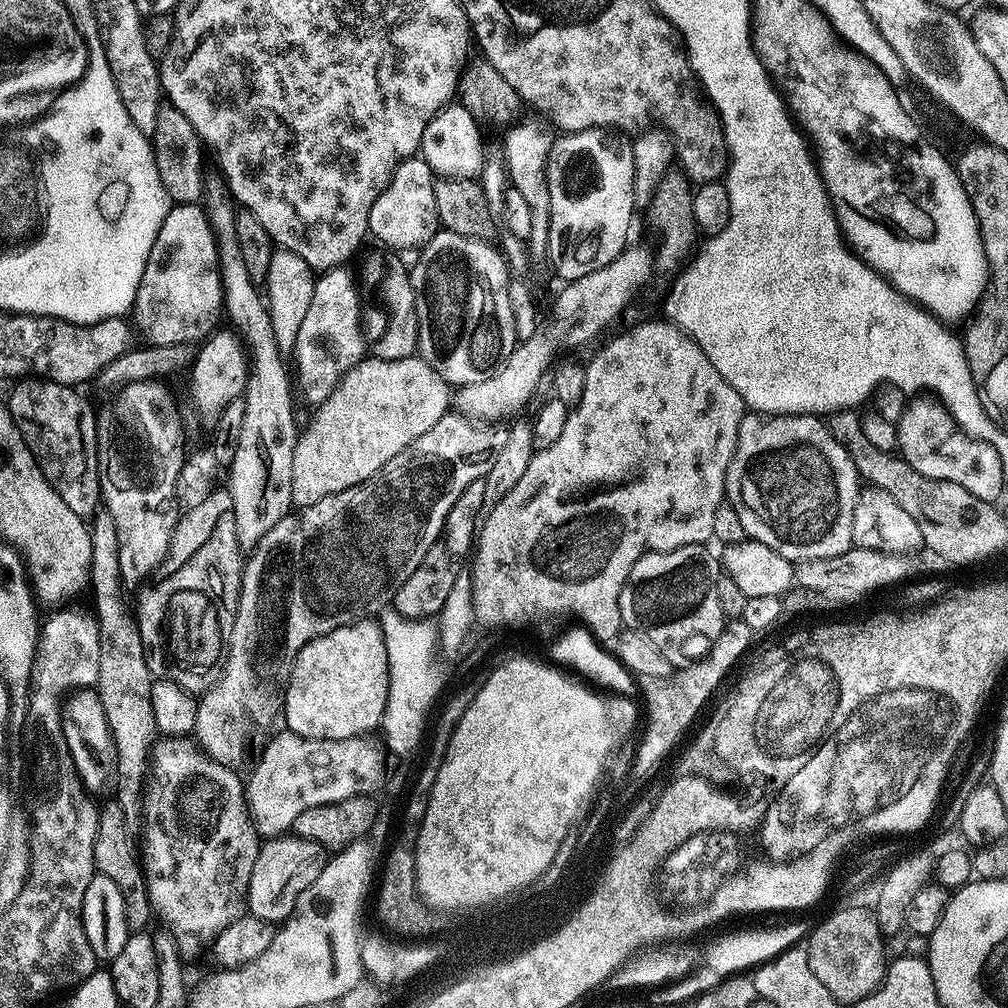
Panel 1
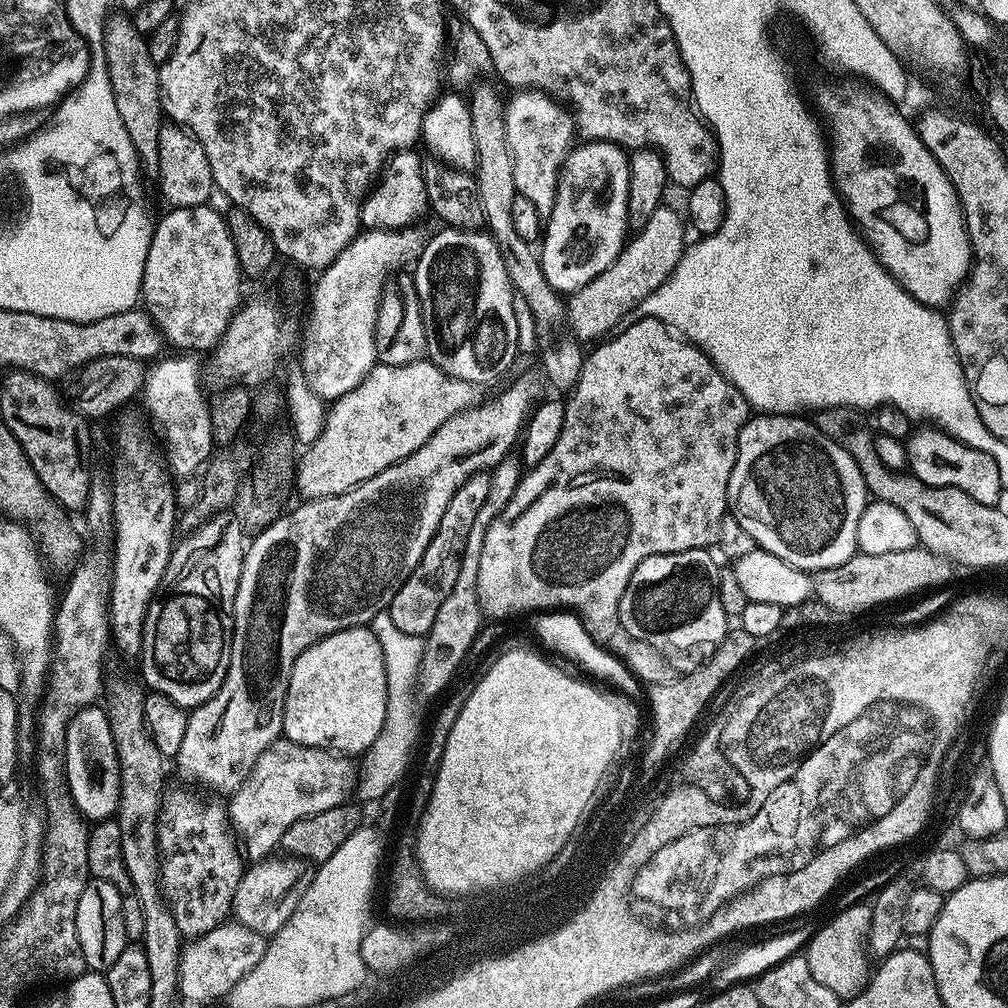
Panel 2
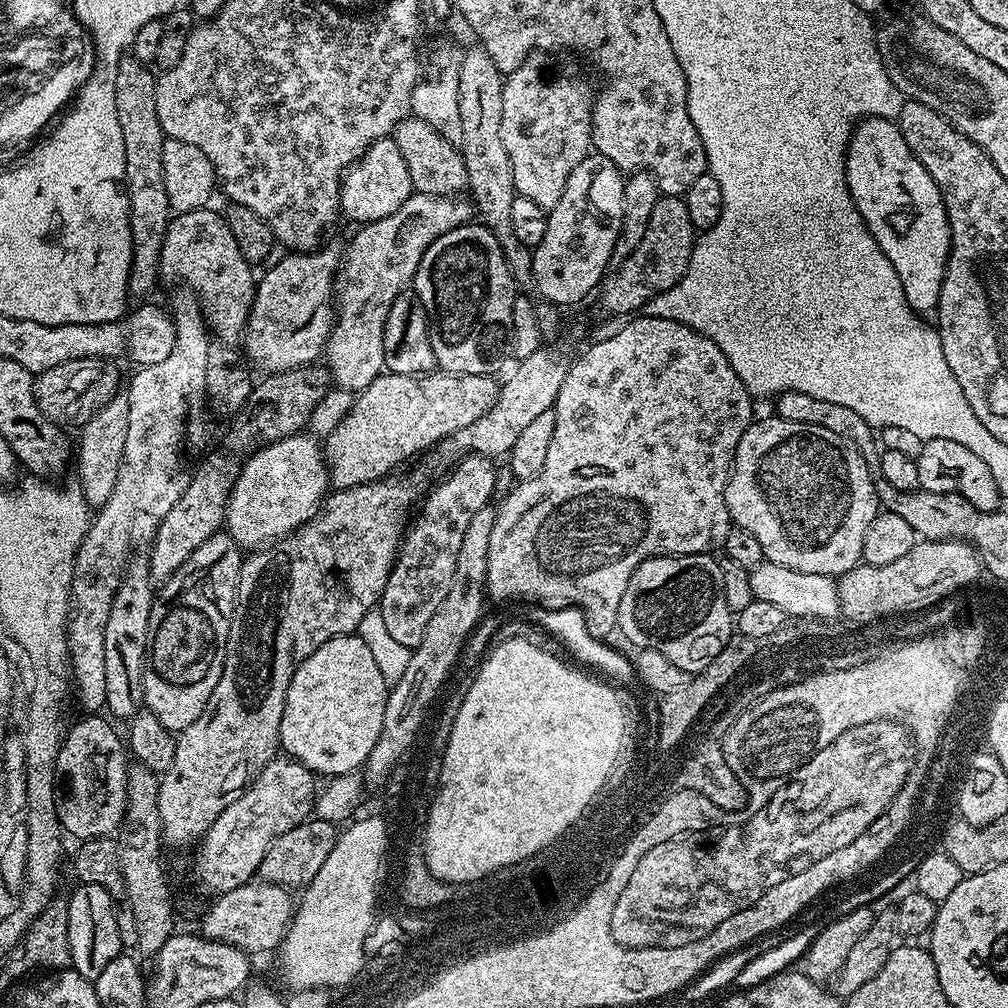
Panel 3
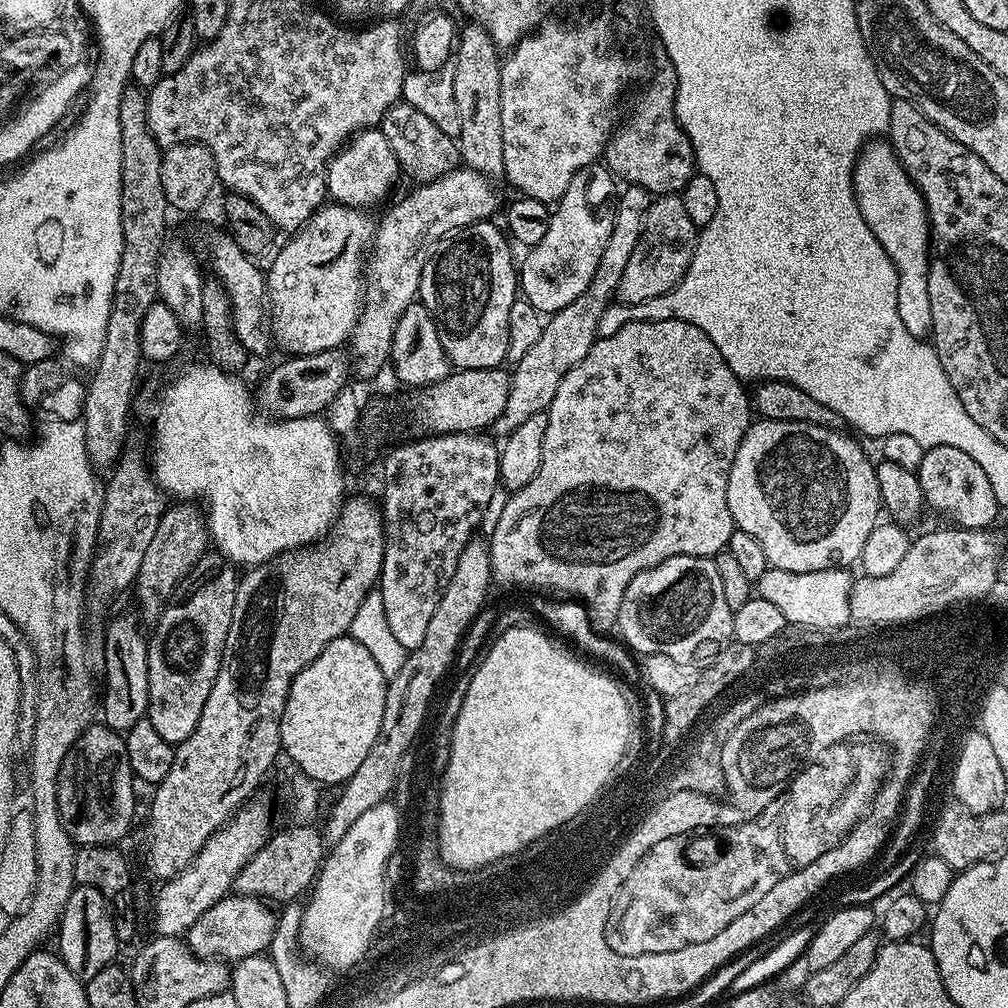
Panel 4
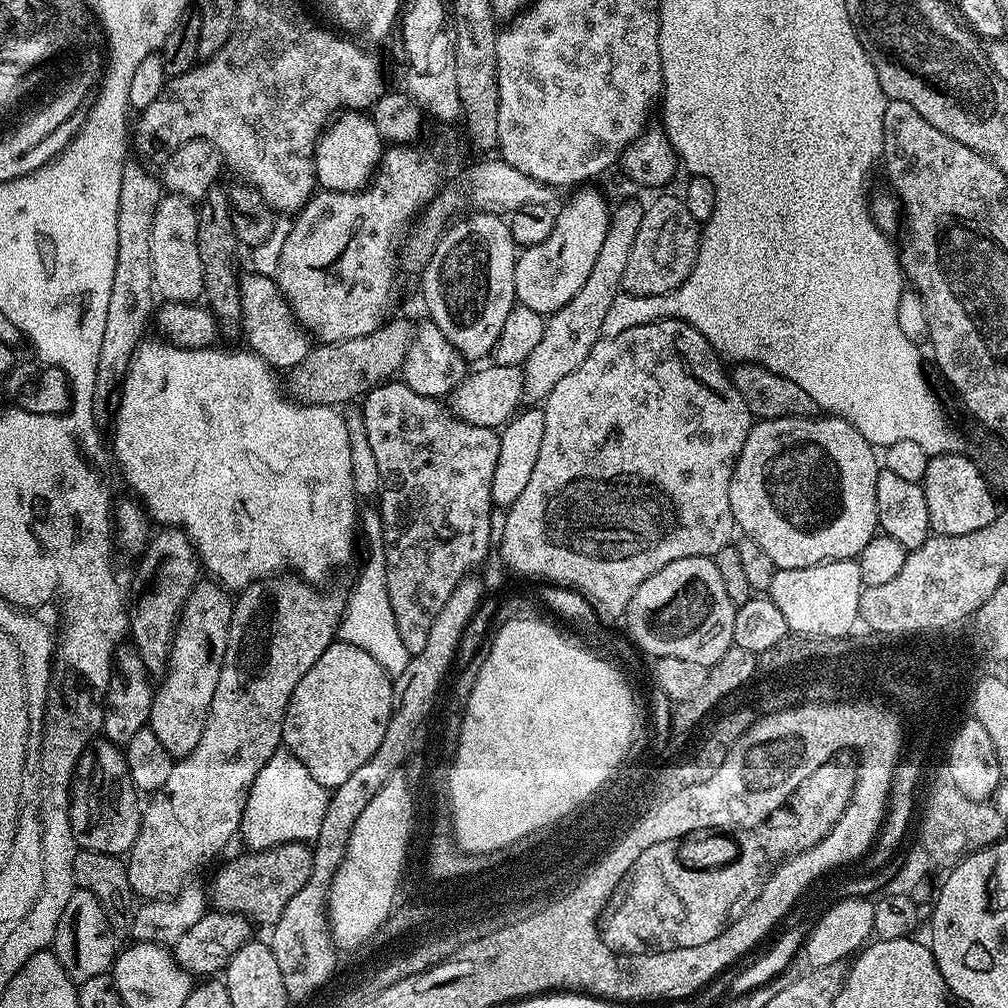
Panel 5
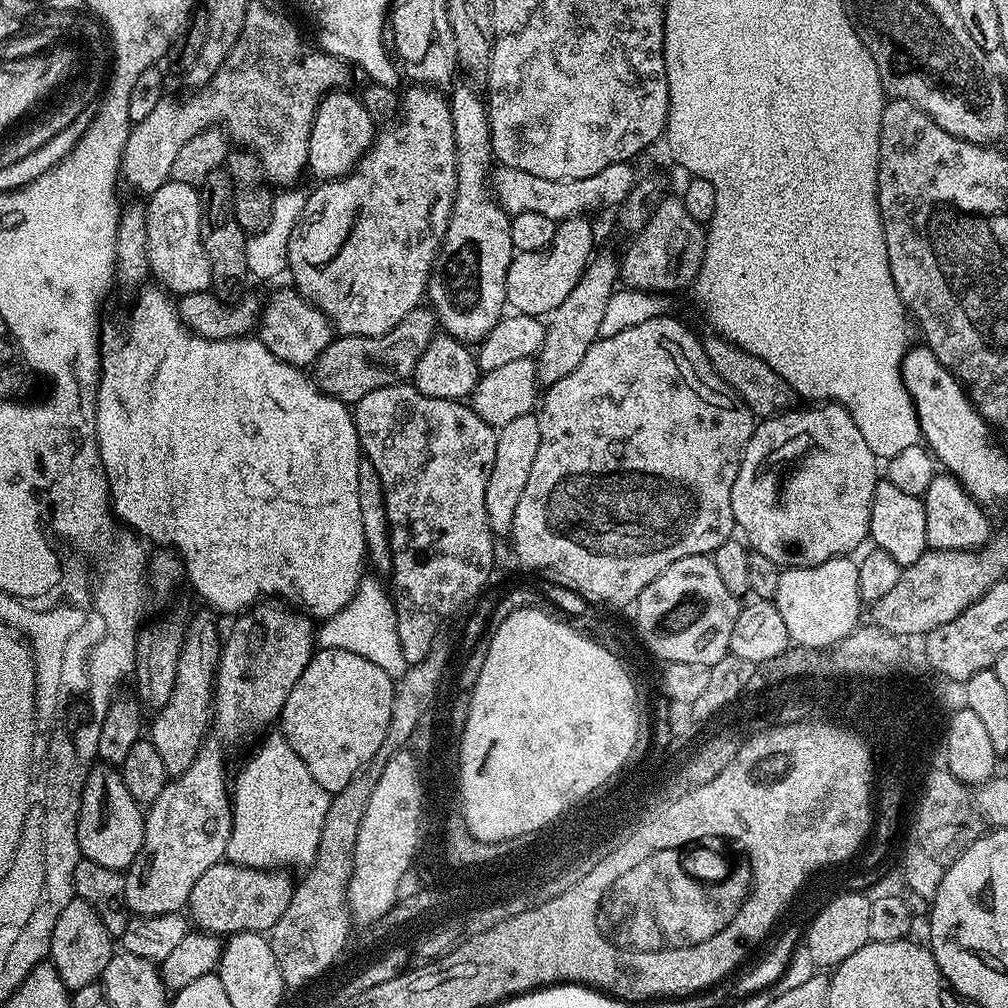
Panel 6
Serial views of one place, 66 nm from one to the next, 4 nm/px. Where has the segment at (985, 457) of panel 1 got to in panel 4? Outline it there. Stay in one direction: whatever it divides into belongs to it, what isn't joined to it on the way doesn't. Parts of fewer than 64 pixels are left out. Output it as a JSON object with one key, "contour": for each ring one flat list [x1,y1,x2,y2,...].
{"contour":[[934,446,925,451,918,469,924,503,929,509,937,508,949,516,951,523,957,528,983,528,991,529,996,515,1002,512,998,498,994,498,994,489,990,482,970,458,970,454,958,450,958,446]]}

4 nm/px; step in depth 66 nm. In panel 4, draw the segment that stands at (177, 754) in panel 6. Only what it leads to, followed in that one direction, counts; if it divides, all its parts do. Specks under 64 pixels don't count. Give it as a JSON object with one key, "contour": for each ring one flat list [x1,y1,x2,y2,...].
{"contour":[[205,554,192,568,192,572,176,589,171,600,154,622,156,628,148,640,148,714,146,719,158,730,161,738,170,745,178,745,198,726,202,706,210,698,210,690,216,681,220,663,224,657,226,638,234,614,234,598,238,583,237,571,219,554]]}

